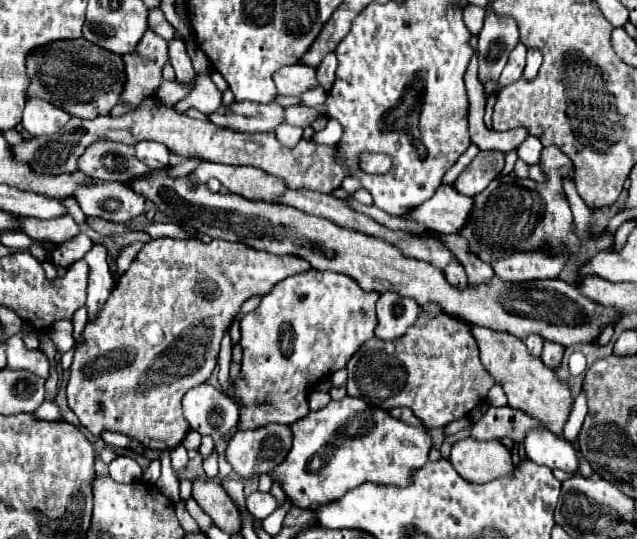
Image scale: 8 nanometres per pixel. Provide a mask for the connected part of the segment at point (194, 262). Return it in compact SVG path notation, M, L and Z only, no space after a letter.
M200 239L148 241L110 291L100 313L86 323L82 341L74 347L68 379L68 407L92 435L114 431L134 437L146 449L174 449L190 429L180 407L182 395L190 387L208 381L218 361L222 335L230 327L240 305L252 295L266 295L278 281L308 269L310 263L306 259L296 259L296 255L274 255L246 243L216 239L208 245Z

